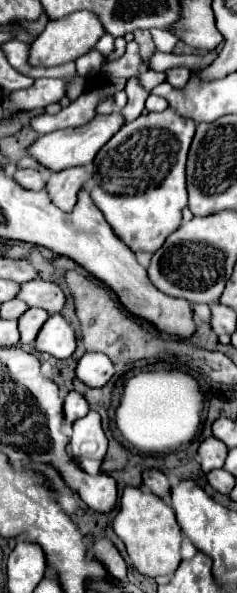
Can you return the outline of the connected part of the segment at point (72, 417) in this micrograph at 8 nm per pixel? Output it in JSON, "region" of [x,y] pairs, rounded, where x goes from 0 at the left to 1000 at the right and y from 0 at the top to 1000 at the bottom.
{"region":[[[295,659],[270,673],[270,700],[278,700],[278,717],[304,717],[321,707],[354,703],[371,696],[371,680],[354,666],[329,659]]]}

